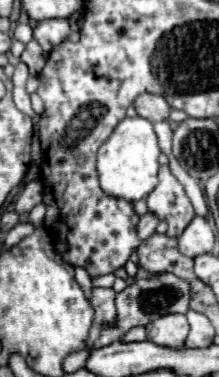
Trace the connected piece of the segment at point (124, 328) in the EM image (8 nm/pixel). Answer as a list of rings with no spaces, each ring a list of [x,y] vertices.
[[[162,272],[162,274],[134,280],[126,290],[116,294],[116,312],[118,312],[116,328],[108,328],[108,332],[104,332],[104,328],[102,328],[100,338],[96,340],[94,348],[102,348],[104,344],[112,344],[112,340],[120,340],[130,328],[146,326],[148,322],[152,322],[164,314],[172,314],[172,312],[186,314],[190,310],[190,298],[192,298],[190,282],[184,278],[178,278],[172,272]]]

